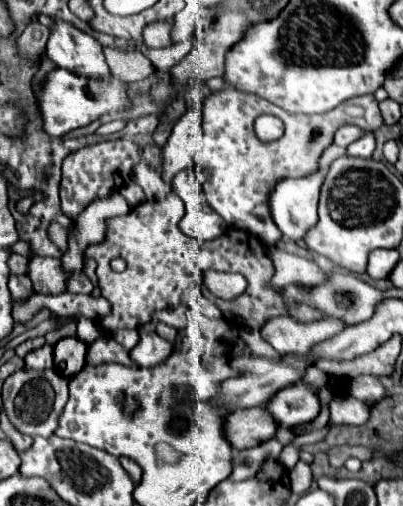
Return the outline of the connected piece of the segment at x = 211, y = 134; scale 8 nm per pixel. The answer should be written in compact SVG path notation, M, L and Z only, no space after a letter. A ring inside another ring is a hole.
M227 86L225 90L213 92L201 108L205 136L203 150L195 160L193 172L201 182L203 196L209 202L209 206L217 214L221 214L227 226L245 230L257 236L267 246L273 246L281 238L281 232L275 226L267 204L271 186L283 178L303 178L315 174L319 170L319 156L327 146L333 144L333 136L339 126L351 122L367 132L375 132L383 126L377 100L371 94L349 98L335 110L305 116L289 114L283 108L271 104L269 100ZM261 114L273 114L283 120L285 134L279 140L265 144L255 136L253 122Z

